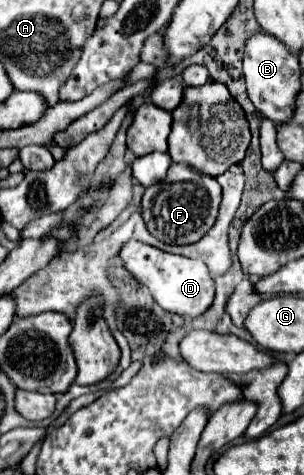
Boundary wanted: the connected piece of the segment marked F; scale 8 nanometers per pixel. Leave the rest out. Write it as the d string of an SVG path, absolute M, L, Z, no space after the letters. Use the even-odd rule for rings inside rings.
M171 164L163 182L149 186L141 200L141 216L147 230L161 242L185 246L201 240L213 228L221 202L221 186L213 176L201 174L185 164Z

